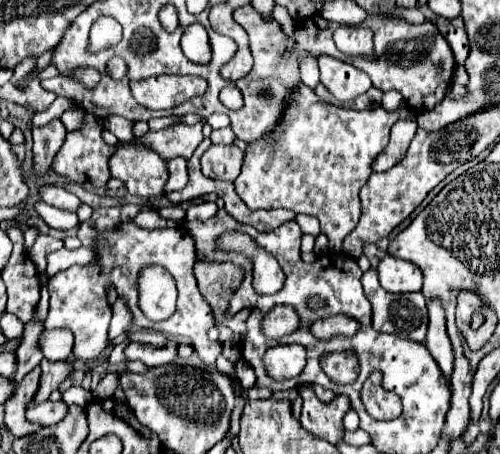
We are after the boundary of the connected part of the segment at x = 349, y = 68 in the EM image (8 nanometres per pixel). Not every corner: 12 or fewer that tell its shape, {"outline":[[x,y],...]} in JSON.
{"outline":[[320,57],[322,85],[342,103],[370,89],[354,65]]}

